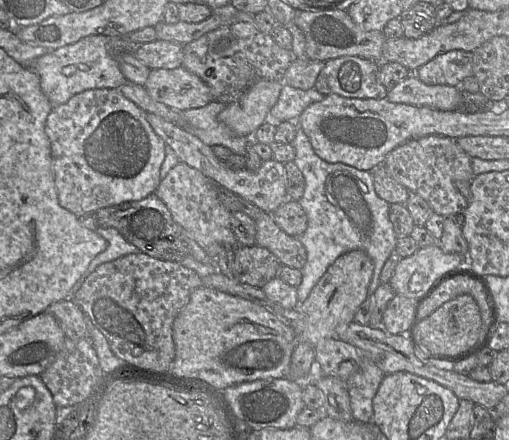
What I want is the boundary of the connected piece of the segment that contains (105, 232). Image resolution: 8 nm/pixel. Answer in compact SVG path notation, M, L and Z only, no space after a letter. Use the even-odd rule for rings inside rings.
M97 227L95 230L101 237L107 241L107 248L99 253L89 264L87 270L82 277L75 283L71 289L71 295L68 298L74 300L74 294L81 287L87 276L92 273L99 265L105 262L113 261L119 257L137 254L141 251L131 243L129 243L116 229Z

